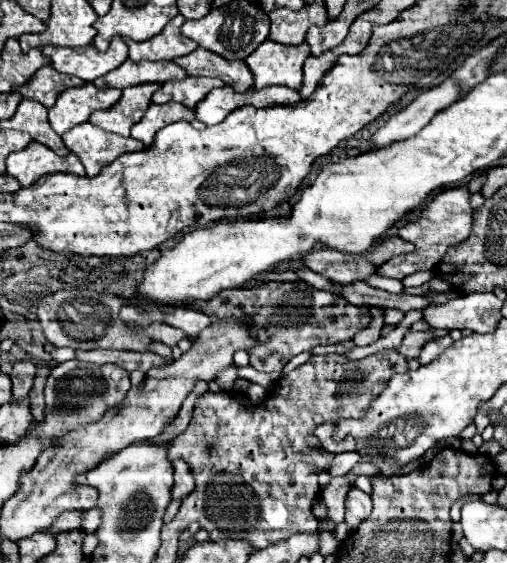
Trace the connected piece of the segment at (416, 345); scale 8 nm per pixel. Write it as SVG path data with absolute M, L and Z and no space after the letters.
M420 331L420 333L406 333L404 335L404 341L400 345L400 353L406 357L406 359L412 359L412 357L418 357L424 343L432 341L432 333L430 331Z

